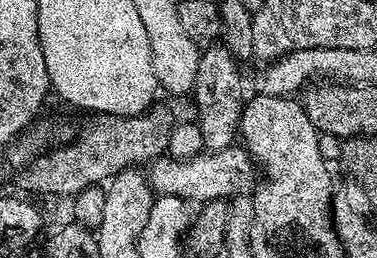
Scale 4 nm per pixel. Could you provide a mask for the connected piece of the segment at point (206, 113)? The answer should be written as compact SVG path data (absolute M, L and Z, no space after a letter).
M223 42L205 46L199 54L192 98L196 105L196 122L202 133L204 146L209 152L229 148L237 138L246 102L242 77L237 58L234 58Z

